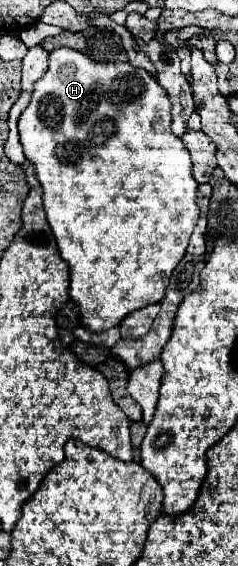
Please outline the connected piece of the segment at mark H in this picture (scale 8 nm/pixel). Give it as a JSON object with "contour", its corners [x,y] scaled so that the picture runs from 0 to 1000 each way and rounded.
{"contour":[[[282,81],[239,85],[206,95],[206,124],[172,141],[155,141],[139,155],[139,170],[122,187],[80,208],[80,240],[88,258],[113,276],[147,290],[155,314],[181,329],[181,364],[206,389],[206,399],[239,420],[239,438],[256,445],[256,456],[298,473],[298,530],[340,544],[340,569],[382,587],[433,587],[475,576],[492,576],[534,555],[559,548],[584,548],[618,537],[660,537],[685,530],[718,481],[735,477],[744,463],[777,452],[794,420],[811,403],[836,389],[836,367],[819,357],[828,343],[828,322],[803,311],[803,276],[761,244],[744,244],[718,233],[718,180],[702,173],[702,163],[660,148],[643,134],[626,134],[601,120],[567,120],[542,110],[483,113],[483,110],[391,110],[349,92],[298,88]]]}

